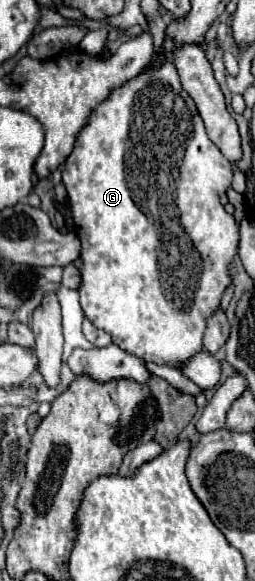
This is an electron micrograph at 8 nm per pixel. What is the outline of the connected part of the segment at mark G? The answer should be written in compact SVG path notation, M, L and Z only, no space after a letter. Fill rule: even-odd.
M165 62L161 68L155 68L151 64L137 78L133 78L125 86L113 90L109 94L109 98L103 100L91 112L89 122L79 132L75 148L65 162L63 184L65 184L67 194L69 194L69 206L71 206L71 214L73 214L74 229L79 240L81 240L81 244L83 244L83 250L81 250L83 268L81 268L81 286L79 286L81 306L83 306L85 316L89 316L97 328L105 330L111 336L113 344L117 344L119 348L123 348L135 356L141 356L143 360L149 360L155 364L167 364L173 368L181 368L189 358L203 352L205 324L219 310L221 296L231 286L229 266L233 264L235 252L237 252L239 226L237 226L235 218L231 214L227 214L223 204L219 202L219 196L223 192L227 192L227 188L231 186L231 178L233 178L231 162L225 160L225 156L221 156L221 152L209 140L195 102L191 100L191 96L187 92L183 92L183 88L179 84L179 76L177 76L173 62Z

